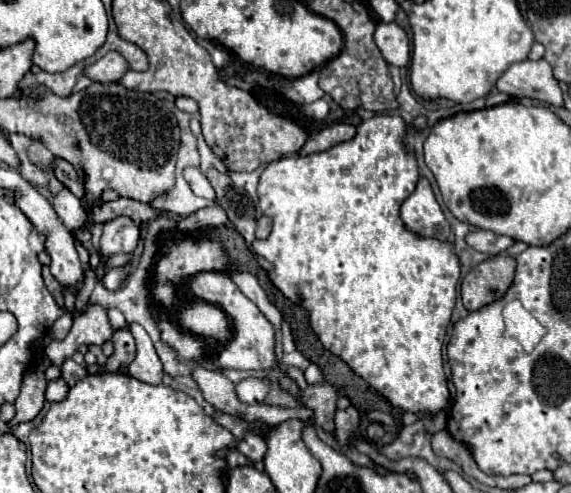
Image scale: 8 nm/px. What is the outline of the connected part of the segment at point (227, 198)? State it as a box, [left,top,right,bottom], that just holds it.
[205,168,257,244]

